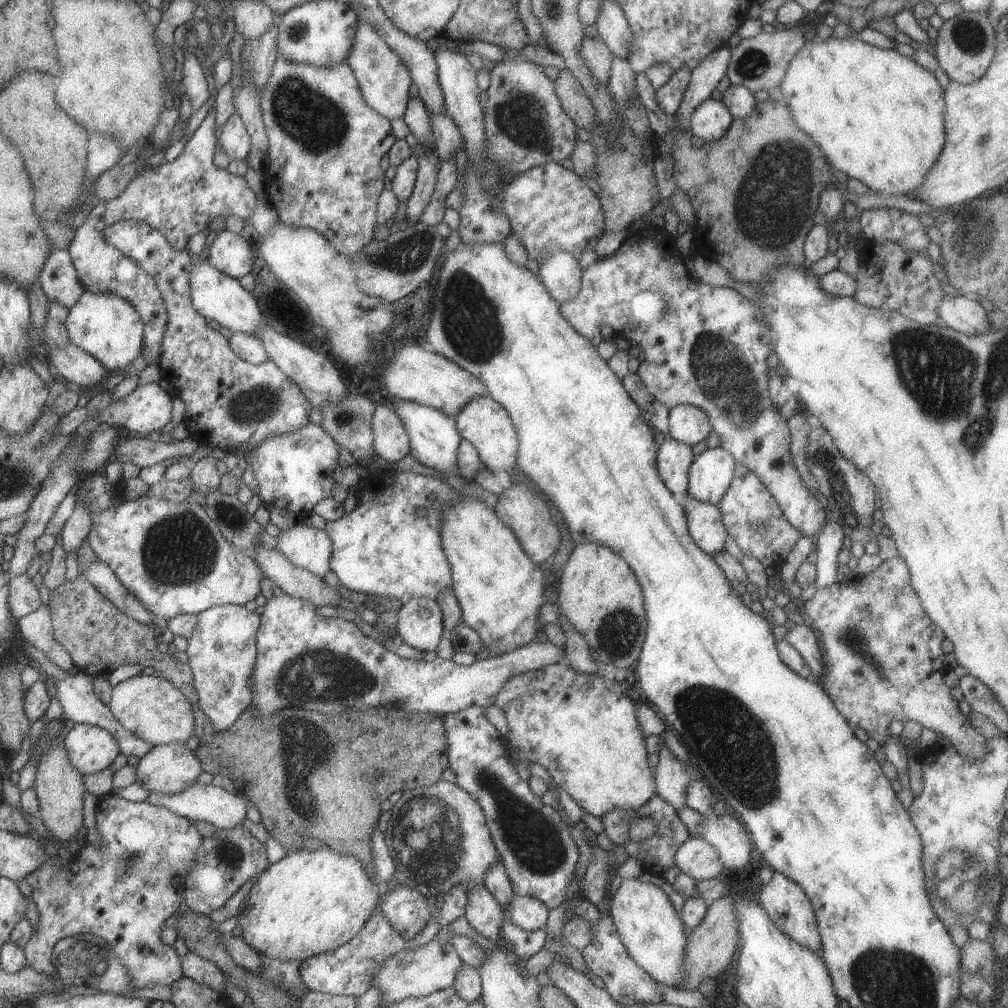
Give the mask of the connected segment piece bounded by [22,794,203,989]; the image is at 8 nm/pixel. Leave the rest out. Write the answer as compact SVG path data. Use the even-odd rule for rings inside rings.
M102 795L96 800L95 816L101 844L93 846L86 843L70 860L47 857L47 860L25 876L31 886L29 900L35 904L39 913L37 928L34 928L29 942L22 948L27 965L41 974L53 976L51 950L55 942L67 936L90 934L107 943L113 954L121 960L123 968L131 978L131 988L151 988L157 984L171 986L182 977L179 956L172 946L165 946L160 939L161 924L183 901L185 875L195 860L195 850L201 846L203 836L194 827L194 822L175 812L153 806L145 801L129 802L118 796Z

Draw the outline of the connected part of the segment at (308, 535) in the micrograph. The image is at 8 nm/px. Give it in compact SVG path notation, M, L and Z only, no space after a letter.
M295 521L293 526L279 530L274 549L293 566L304 568L321 579L329 570L331 540L324 528L318 529Z

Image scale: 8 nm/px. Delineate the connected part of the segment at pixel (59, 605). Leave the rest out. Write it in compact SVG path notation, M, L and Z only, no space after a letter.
M81 576L64 581L50 592L48 611L53 638L68 652L79 672L95 678L99 675L106 676L125 664L139 664L142 668L149 666L155 670L155 675L172 682L193 706L197 706L190 668L155 648L154 626L139 624L119 612L114 604Z

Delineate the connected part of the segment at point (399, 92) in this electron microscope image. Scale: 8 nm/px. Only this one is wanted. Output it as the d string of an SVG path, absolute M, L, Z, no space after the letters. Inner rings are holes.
M358 22L351 50L347 54L349 68L357 80L363 100L369 108L376 110L387 120L401 118L404 115L409 99L409 86L411 77L407 67L401 62L401 58L387 46L387 43L379 36L369 23Z

